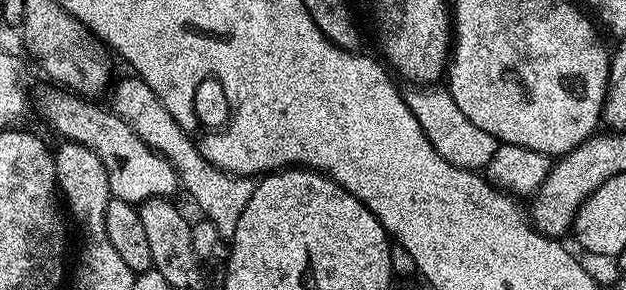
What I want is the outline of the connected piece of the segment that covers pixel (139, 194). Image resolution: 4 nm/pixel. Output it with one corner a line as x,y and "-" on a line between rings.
57,85
48,86
38,95
36,92
35,111
62,135
62,140
91,149
91,153
95,153
95,157
103,161
112,198
140,205
149,199
173,197
179,191
173,166
143,141
139,141
135,129
131,129
127,121
120,119
108,106
100,107
92,98
82,97

